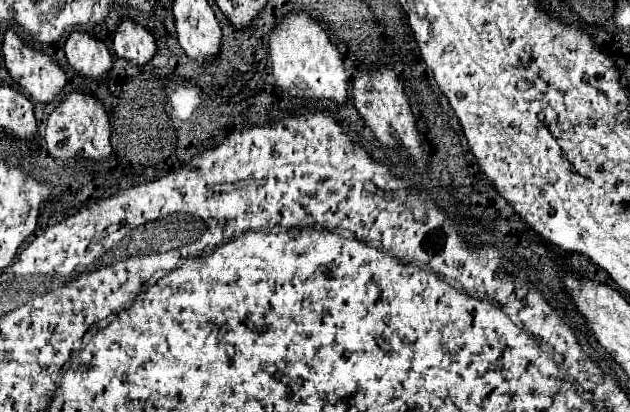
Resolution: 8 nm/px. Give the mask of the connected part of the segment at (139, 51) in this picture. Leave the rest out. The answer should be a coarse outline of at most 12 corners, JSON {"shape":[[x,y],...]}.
{"shape":[[121,17],[113,37],[119,57],[145,65],[157,51],[151,31]]}

